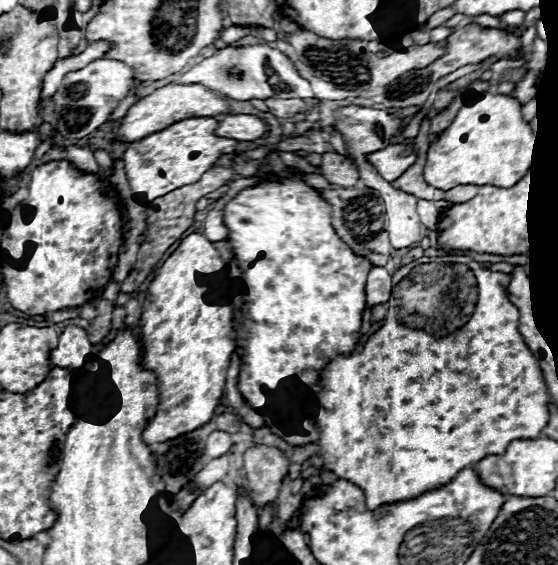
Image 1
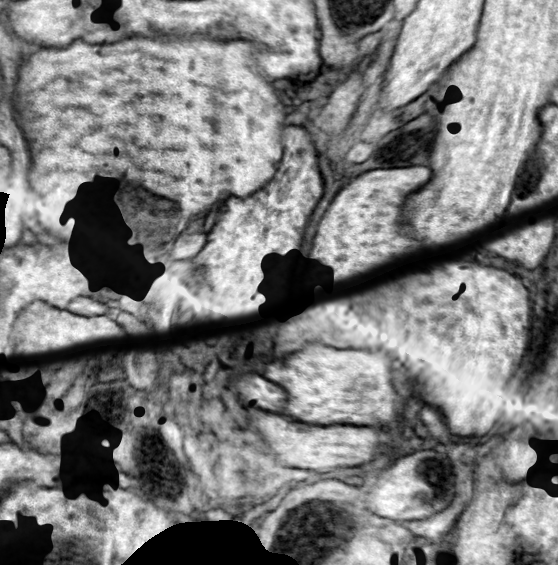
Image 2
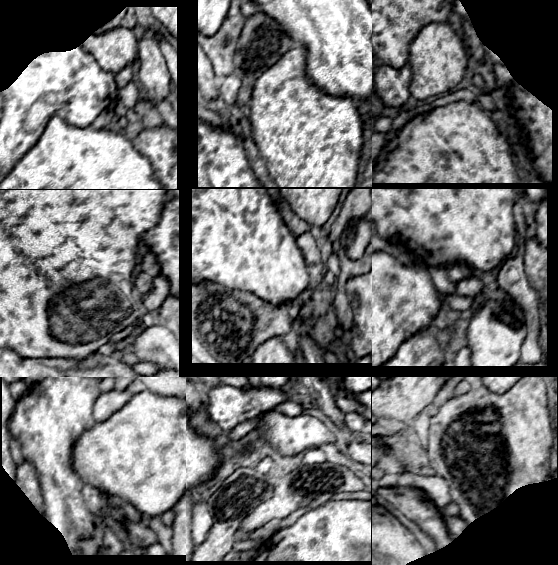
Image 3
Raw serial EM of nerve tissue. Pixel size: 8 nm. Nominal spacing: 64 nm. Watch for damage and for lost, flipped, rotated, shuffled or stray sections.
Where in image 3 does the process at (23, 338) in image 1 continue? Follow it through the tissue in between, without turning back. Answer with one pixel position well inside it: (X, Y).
(437, 57)

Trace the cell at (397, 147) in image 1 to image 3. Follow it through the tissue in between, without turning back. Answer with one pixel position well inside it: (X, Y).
(228, 406)

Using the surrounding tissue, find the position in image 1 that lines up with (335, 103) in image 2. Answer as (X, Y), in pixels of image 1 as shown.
(269, 485)

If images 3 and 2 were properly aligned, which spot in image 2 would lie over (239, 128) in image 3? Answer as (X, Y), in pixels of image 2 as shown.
(328, 188)

